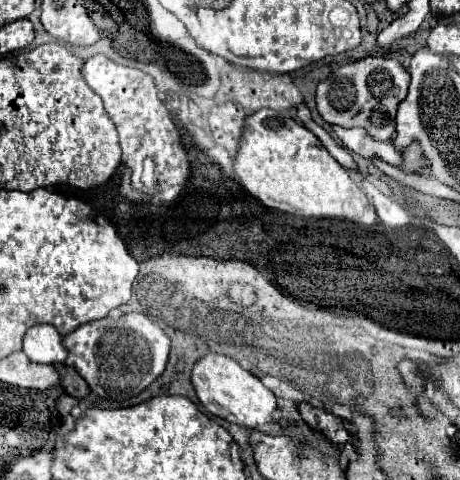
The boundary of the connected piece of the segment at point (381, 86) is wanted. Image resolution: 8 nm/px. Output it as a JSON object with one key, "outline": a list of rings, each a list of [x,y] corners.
{"outline":[[[365,57],[359,61],[351,61],[341,65],[329,79],[321,81],[317,85],[317,111],[323,117],[323,121],[331,125],[341,125],[341,127],[365,127],[371,137],[375,139],[393,139],[395,133],[395,113],[397,105],[407,97],[407,87],[409,87],[409,71],[393,57]]]}

